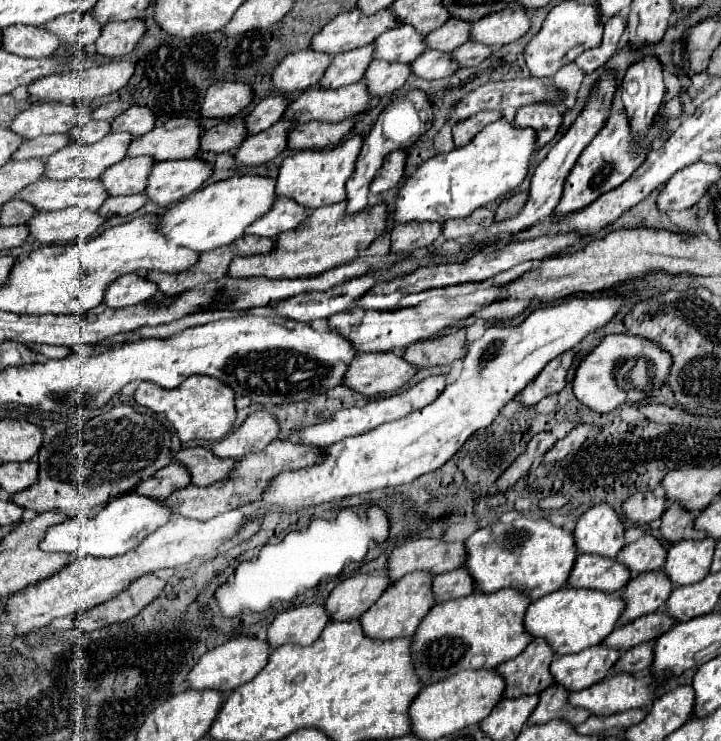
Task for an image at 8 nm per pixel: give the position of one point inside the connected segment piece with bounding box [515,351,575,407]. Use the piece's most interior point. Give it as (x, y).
(551, 380)

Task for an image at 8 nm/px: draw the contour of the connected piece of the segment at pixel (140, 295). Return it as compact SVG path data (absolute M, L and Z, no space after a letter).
M129 273L129 275L121 275L117 281L109 285L109 289L105 291L103 303L111 309L121 309L121 307L147 301L149 297L155 297L155 295L159 295L157 285L153 285L143 275Z

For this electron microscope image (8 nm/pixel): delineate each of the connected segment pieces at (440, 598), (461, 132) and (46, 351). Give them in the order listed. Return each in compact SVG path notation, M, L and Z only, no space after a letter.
M453 569L449 573L441 573L433 579L433 593L437 603L449 601L449 599L459 599L465 595L471 595L473 589L473 577L465 573L465 569Z
M481 111L473 117L469 117L467 121L461 121L457 125L453 125L453 137L455 137L455 145L467 145L485 125L501 119L503 113L499 111Z
M30 343L28 346L33 351L43 354L49 359L63 359L72 353L71 349L65 346L52 346L34 343Z

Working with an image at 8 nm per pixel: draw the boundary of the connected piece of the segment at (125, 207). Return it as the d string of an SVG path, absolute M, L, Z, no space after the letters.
M137 193L137 195L121 195L121 197L109 197L103 207L99 209L99 213L103 213L105 217L111 215L131 215L137 209L141 209L149 199L145 197L145 193Z

